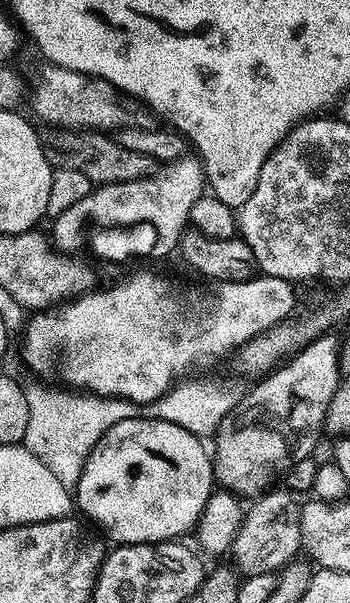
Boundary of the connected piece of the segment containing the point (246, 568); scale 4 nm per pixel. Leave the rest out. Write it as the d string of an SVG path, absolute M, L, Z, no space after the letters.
M271 489L255 497L251 501L254 503L245 511L232 547L235 562L233 565L239 575L273 574L295 561L297 554L294 553L299 553L302 545L302 533L298 520L300 506L297 501L294 503L293 493L285 494L284 491L278 489Z

